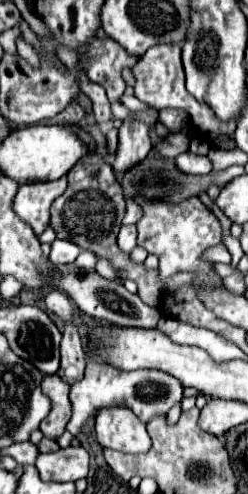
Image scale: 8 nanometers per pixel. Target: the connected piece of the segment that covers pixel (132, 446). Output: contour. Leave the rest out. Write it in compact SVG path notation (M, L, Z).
M112 407L96 415L96 439L104 449L120 453L148 453L152 447L146 425L138 423L134 413L124 407Z

